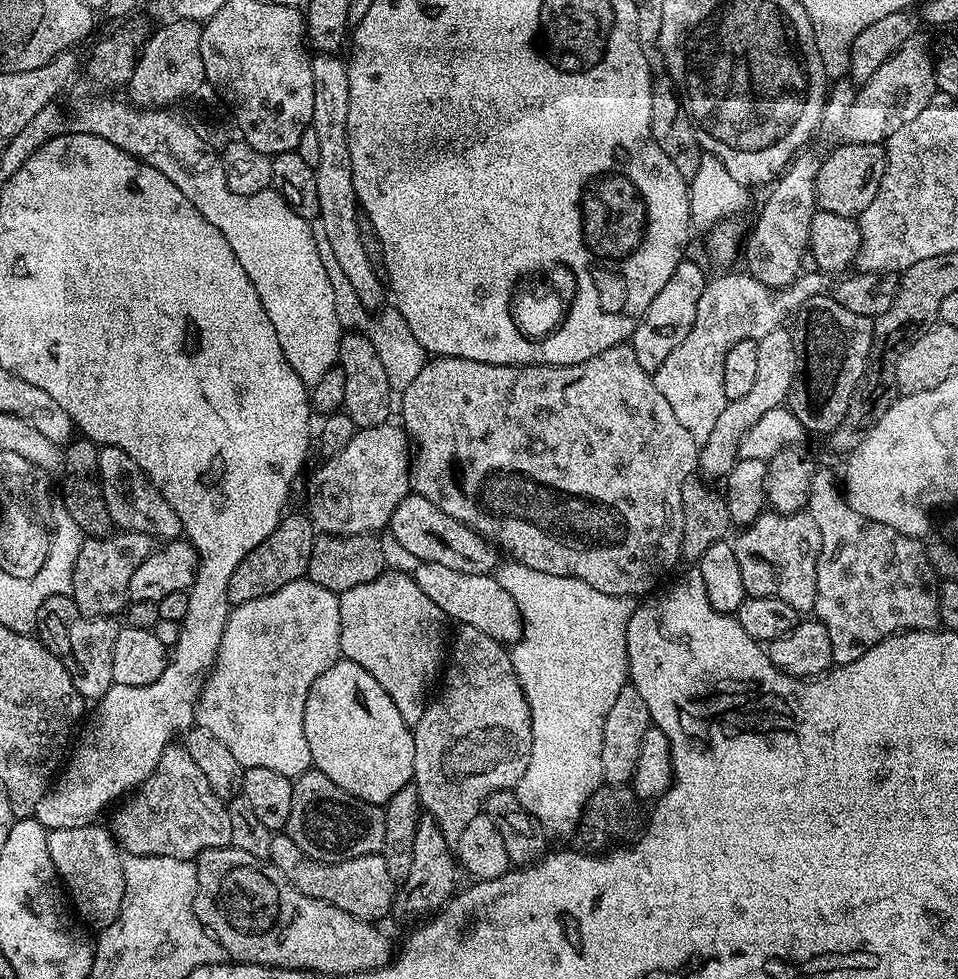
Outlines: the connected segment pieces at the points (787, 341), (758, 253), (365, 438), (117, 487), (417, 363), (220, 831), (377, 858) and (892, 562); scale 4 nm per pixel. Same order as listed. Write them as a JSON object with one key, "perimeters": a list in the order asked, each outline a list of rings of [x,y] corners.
{"perimeters":[[[[787,327],[775,328],[766,338],[756,341],[758,346],[758,371],[752,389],[742,398],[729,400],[727,406],[718,414],[718,423],[710,430],[710,438],[700,445],[698,472],[701,477],[716,482],[727,477],[728,471],[736,465],[736,451],[750,426],[767,414],[769,410],[781,407],[792,392],[792,383],[796,373],[796,338]]],[[[809,150],[793,156],[791,164],[780,173],[772,193],[764,200],[752,233],[747,233],[742,248],[743,267],[748,275],[758,278],[773,290],[787,288],[801,275],[800,258],[805,255],[810,236],[810,222],[818,211],[816,207],[816,179],[820,169],[821,157]]],[[[395,423],[359,429],[342,450],[331,453],[328,461],[313,474],[306,512],[321,533],[330,536],[367,536],[391,525],[398,502],[410,494],[410,437],[399,423]]],[[[101,447],[96,457],[95,471],[98,473],[106,510],[110,510],[110,518],[117,529],[141,532],[160,542],[175,540],[183,533],[184,527],[174,506],[166,502],[166,498],[149,482],[144,471],[137,466],[134,458],[130,458],[130,454],[126,454],[126,450]]],[[[320,217],[310,222],[311,233],[314,234],[315,246],[318,255],[321,257],[322,266],[325,267],[326,274],[329,275],[330,286],[334,291],[334,310],[338,315],[341,329],[349,331],[363,332],[374,343],[374,348],[378,352],[378,358],[382,361],[382,366],[386,369],[386,376],[390,380],[393,391],[402,392],[410,383],[418,378],[419,371],[428,361],[428,353],[418,338],[411,333],[410,326],[402,318],[402,314],[394,306],[387,307],[382,311],[372,313],[362,306],[361,300],[354,294],[354,286],[351,285],[345,271],[340,267],[339,261],[332,252],[329,240],[327,240],[326,226],[323,225]]],[[[180,742],[168,745],[158,766],[150,774],[150,778],[142,781],[140,787],[135,789],[112,814],[110,831],[117,845],[130,856],[165,856],[195,861],[196,856],[202,850],[226,848],[232,843],[230,814],[225,801],[213,794],[210,790],[210,782],[206,782],[206,774],[198,770],[194,758],[190,758],[190,754]]],[[[286,834],[273,835],[270,842],[270,854],[267,859],[294,887],[302,894],[306,894],[315,900],[330,902],[330,906],[338,906],[338,910],[346,910],[346,914],[354,914],[354,918],[367,920],[369,922],[380,922],[384,915],[391,913],[398,891],[397,881],[390,878],[390,869],[386,866],[386,858],[378,852],[366,854],[362,858],[350,858],[346,862],[327,864],[310,858]]],[[[813,471],[810,482],[810,498],[806,509],[822,534],[822,550],[818,554],[818,594],[815,619],[820,620],[830,633],[833,665],[849,664],[866,650],[878,646],[897,632],[931,632],[941,627],[938,614],[938,577],[928,557],[923,539],[907,536],[894,526],[874,522],[848,504],[841,481],[832,472]]]]}

